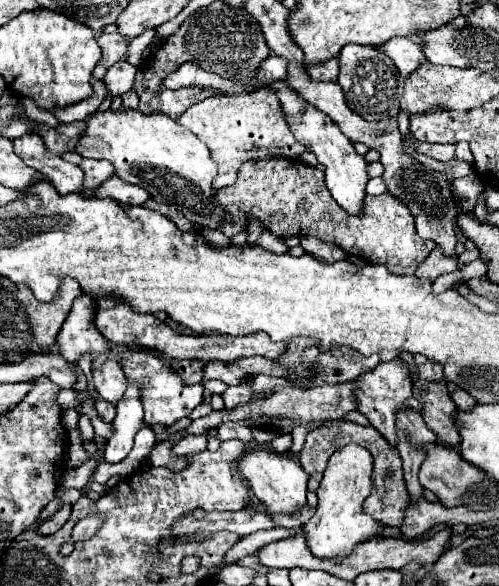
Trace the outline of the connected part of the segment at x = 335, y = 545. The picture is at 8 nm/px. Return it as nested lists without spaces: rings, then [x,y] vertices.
[[[349,444],[329,458],[327,470],[317,488],[319,498],[317,510],[313,518],[303,526],[307,546],[317,558],[343,560],[347,554],[351,554],[355,544],[371,540],[379,536],[379,532],[383,530],[383,526],[375,522],[371,516],[363,514],[361,508],[363,500],[371,494],[373,488],[371,470],[373,470],[373,456],[359,444]]]

